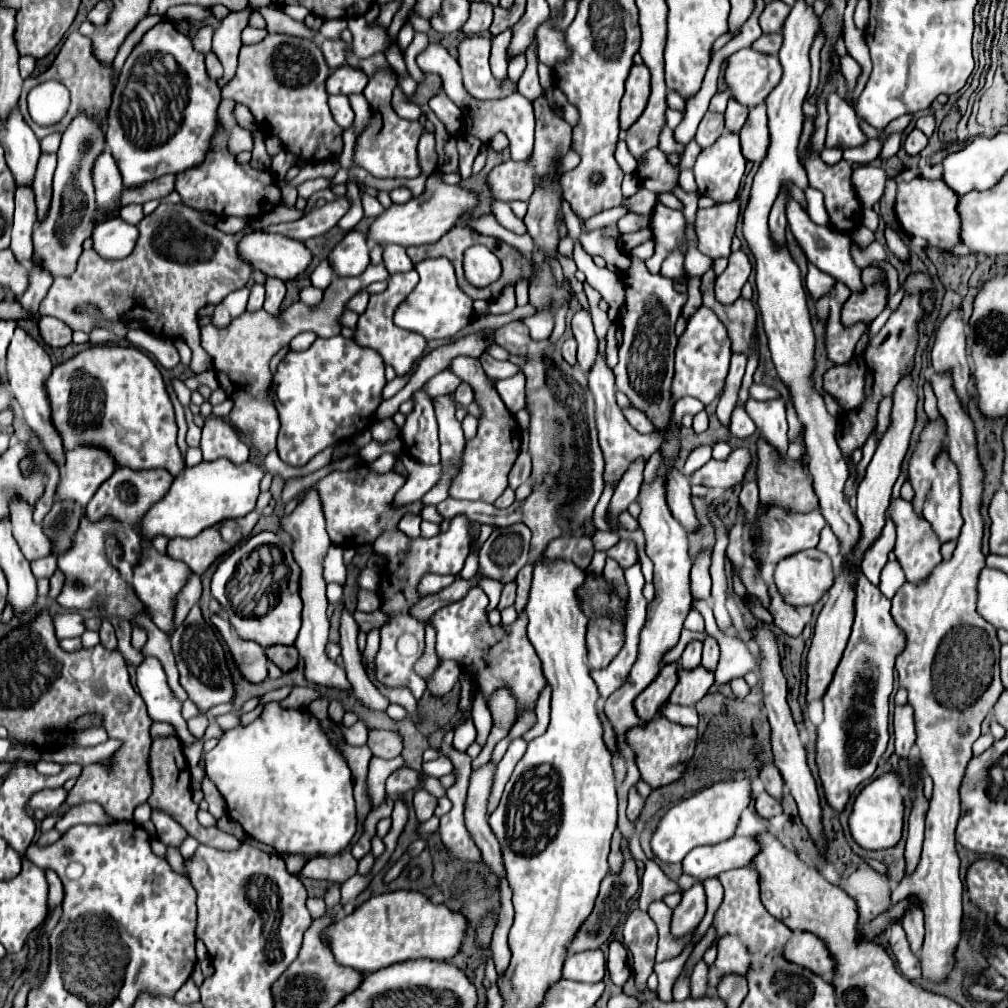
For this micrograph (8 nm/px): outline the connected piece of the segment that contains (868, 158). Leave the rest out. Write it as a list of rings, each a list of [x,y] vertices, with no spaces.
[[[872,140],[864,148],[843,150],[843,159],[848,160],[850,164],[870,164],[872,160],[876,160],[878,152],[880,152],[880,144],[878,144],[878,140]]]

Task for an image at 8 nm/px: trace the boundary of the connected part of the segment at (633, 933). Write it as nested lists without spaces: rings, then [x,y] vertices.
[[[642,910],[630,912],[624,922],[624,946],[632,954],[634,982],[640,994],[646,992],[646,980],[654,968],[656,942],[658,934],[652,918]]]

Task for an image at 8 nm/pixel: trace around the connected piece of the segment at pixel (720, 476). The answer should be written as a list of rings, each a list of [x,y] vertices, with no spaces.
[[[742,446],[742,448],[736,448],[724,462],[718,462],[718,460],[706,462],[700,470],[696,470],[690,476],[690,482],[702,484],[708,488],[726,490],[744,480],[744,474],[748,472],[750,464],[752,464],[752,452]]]

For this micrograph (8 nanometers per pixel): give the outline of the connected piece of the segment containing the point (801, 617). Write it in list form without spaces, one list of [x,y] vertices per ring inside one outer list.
[[[770,584],[768,586],[768,594],[770,594],[770,606],[768,612],[774,618],[774,624],[786,632],[788,636],[800,636],[804,626],[810,622],[812,618],[812,606],[790,606],[788,602],[784,602],[784,598],[778,594],[776,586]]]

